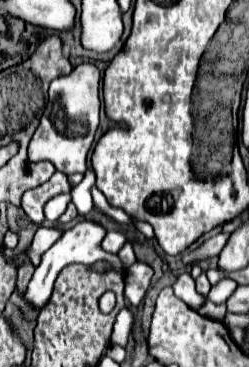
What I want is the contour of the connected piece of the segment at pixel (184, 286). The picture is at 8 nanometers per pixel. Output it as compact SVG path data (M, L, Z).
M187 272L177 276L177 280L173 284L173 292L177 298L181 298L191 308L199 308L201 304L205 304L205 298L199 296L199 292L195 290L195 280Z

